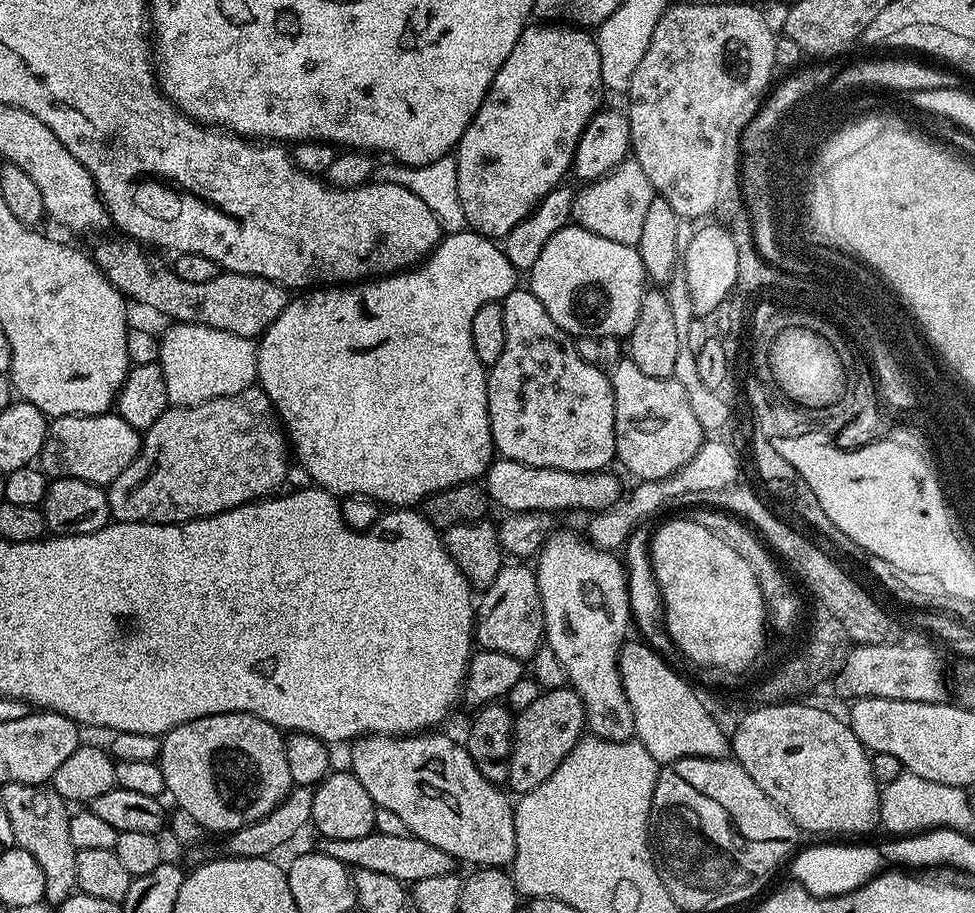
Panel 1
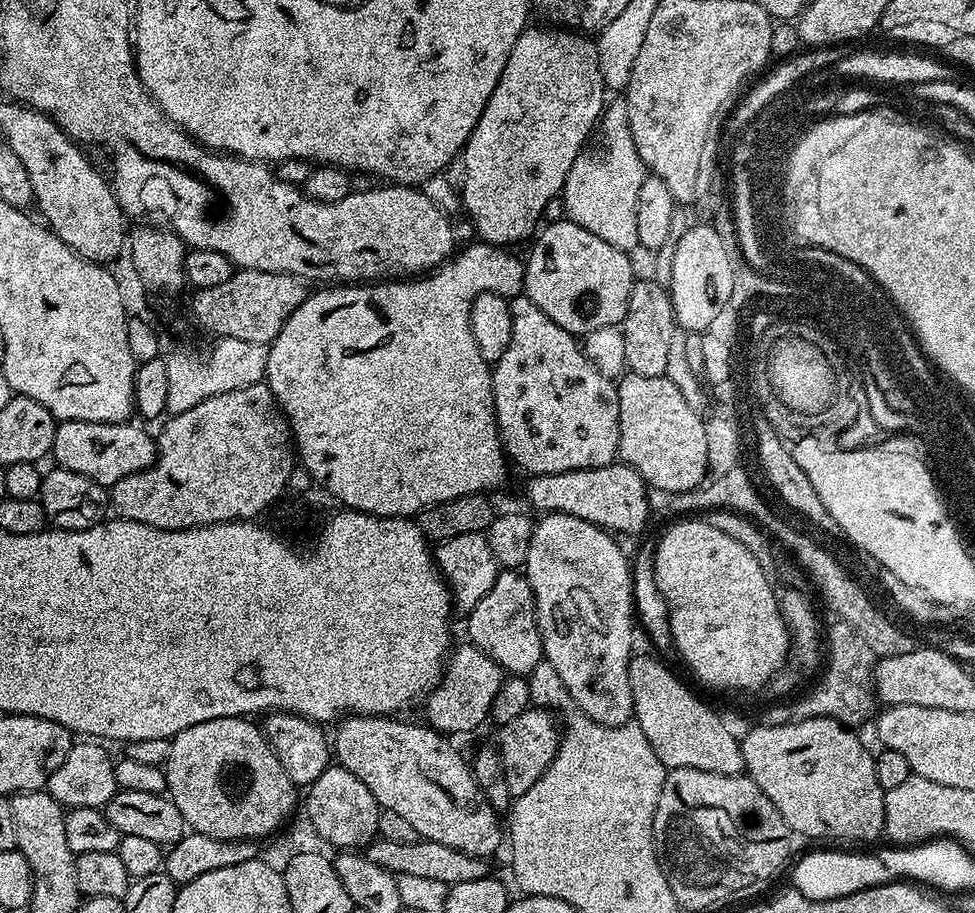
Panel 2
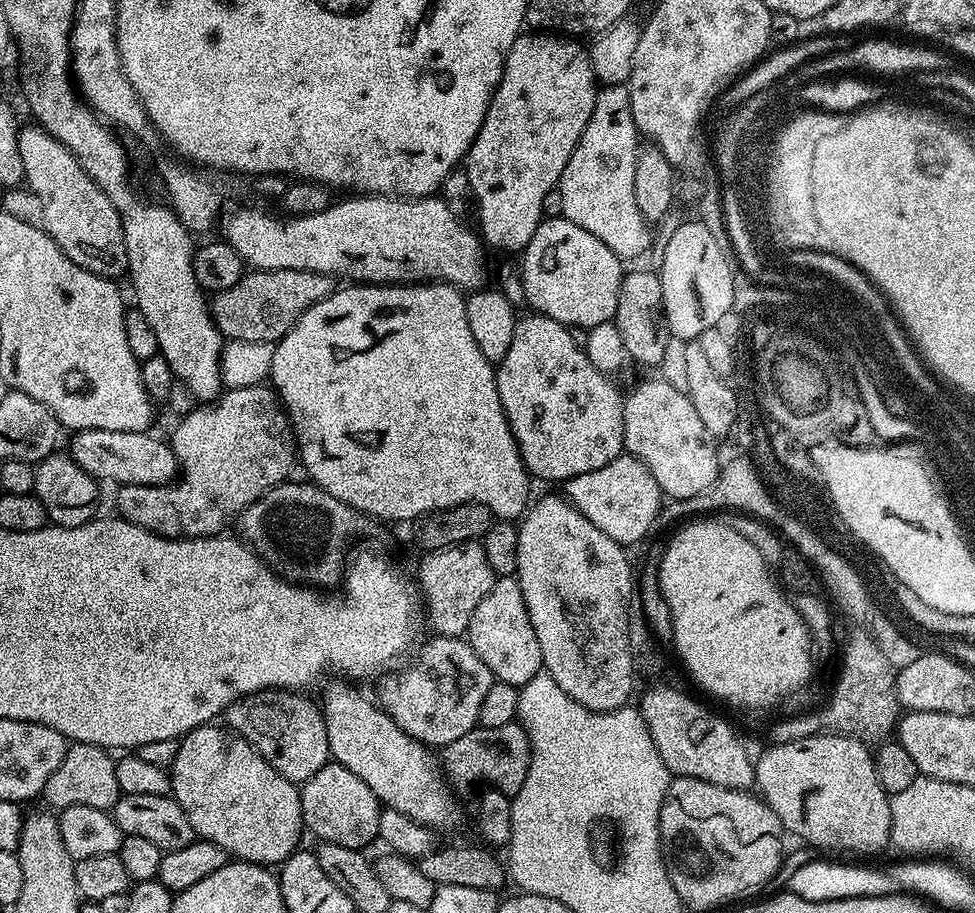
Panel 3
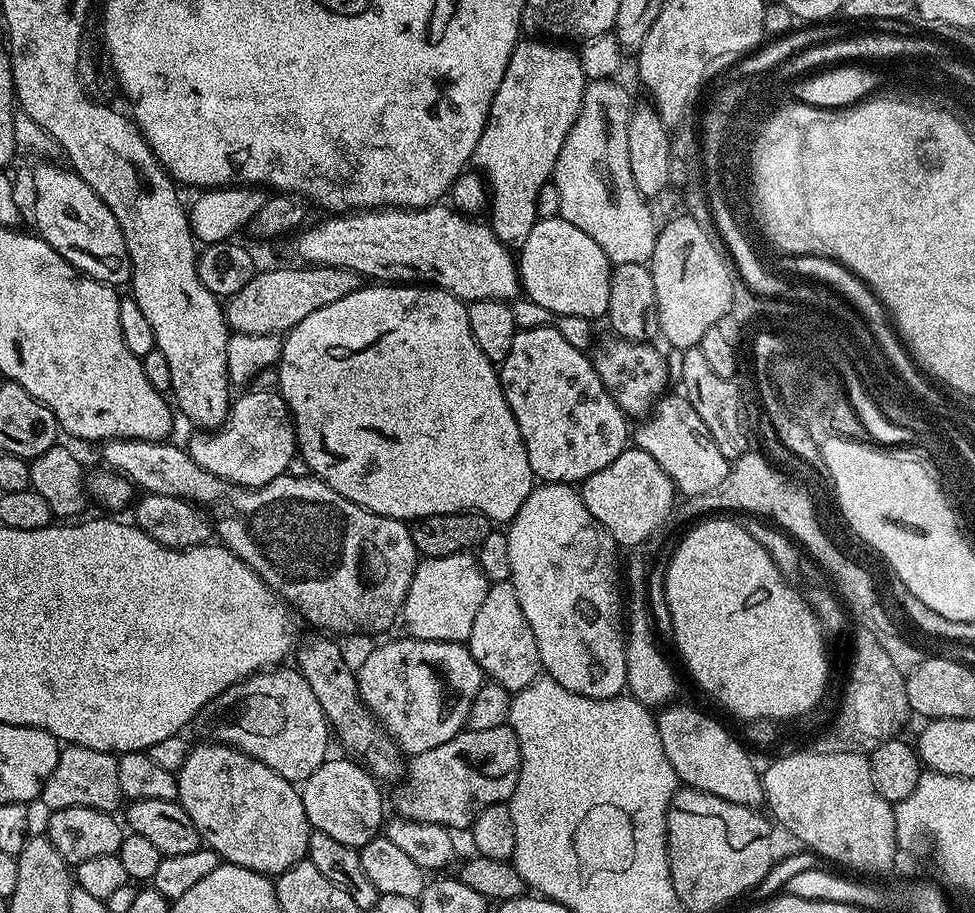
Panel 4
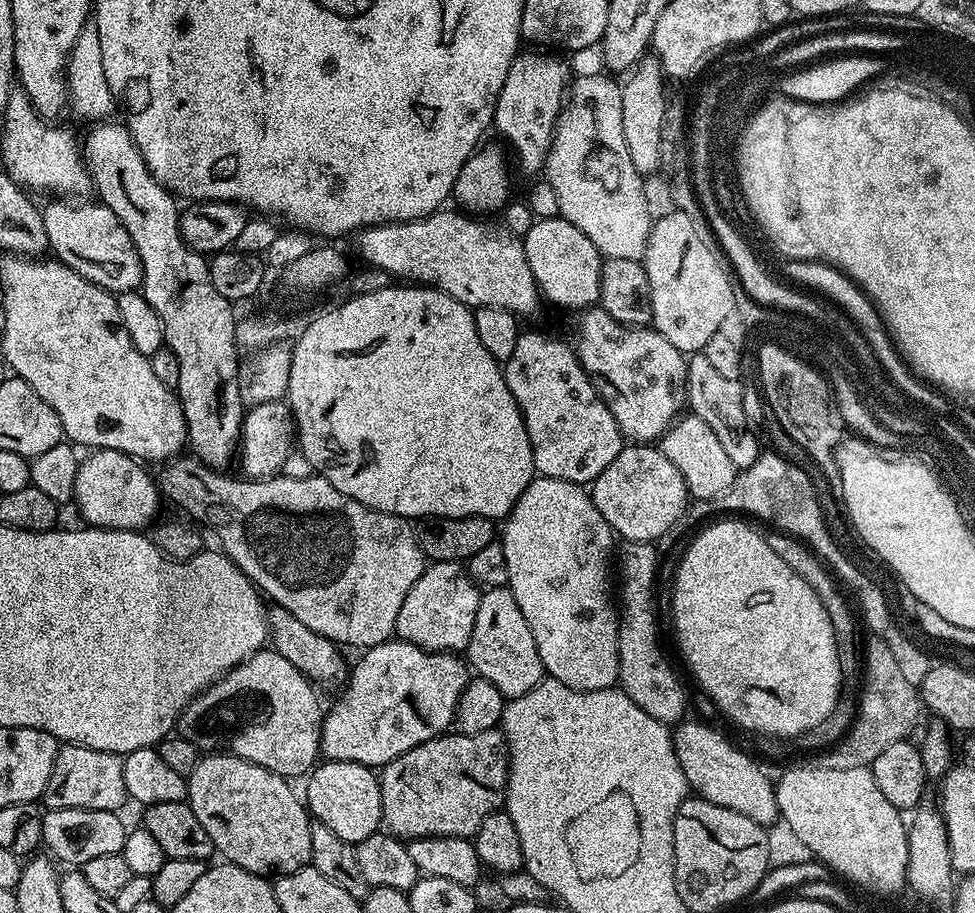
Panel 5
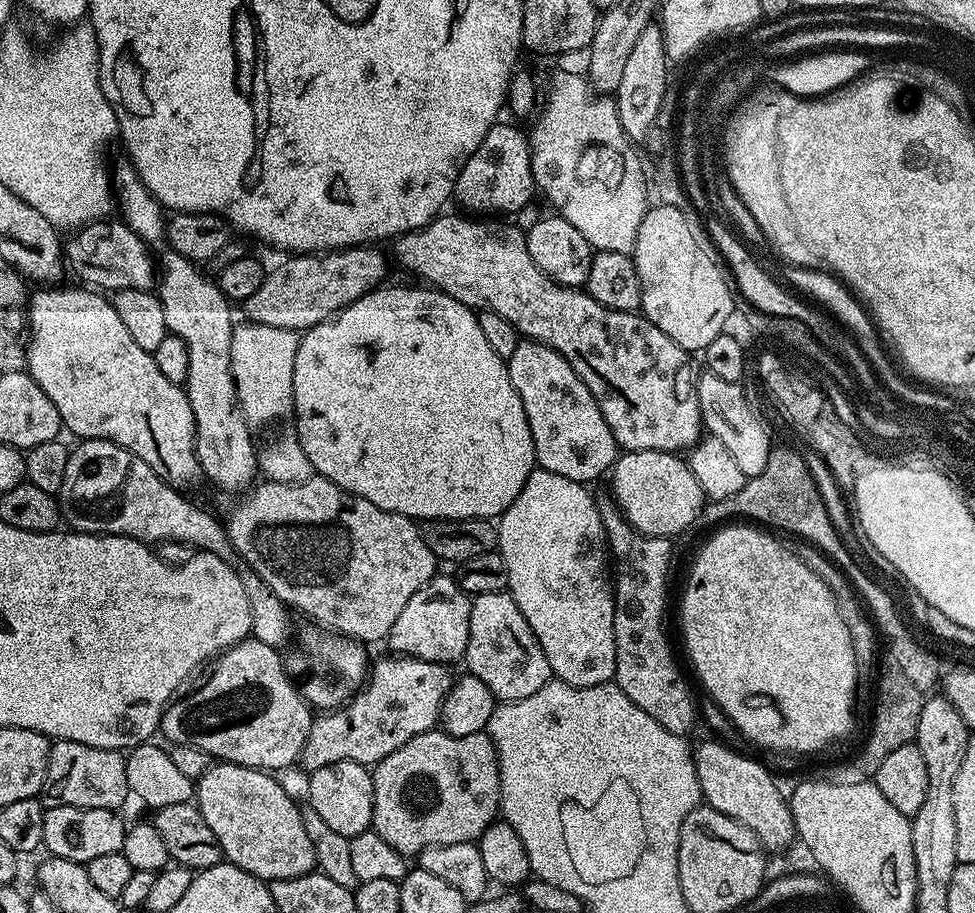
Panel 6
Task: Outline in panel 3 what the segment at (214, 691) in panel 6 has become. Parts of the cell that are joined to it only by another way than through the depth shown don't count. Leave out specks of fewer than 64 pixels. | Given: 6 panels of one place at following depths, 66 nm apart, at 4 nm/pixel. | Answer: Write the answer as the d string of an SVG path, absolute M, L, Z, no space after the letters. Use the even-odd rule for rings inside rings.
M296 690L255 692L253 696L244 696L229 704L222 713L229 732L252 745L266 762L270 762L270 766L274 766L274 770L278 770L278 774L282 774L282 778L297 786L303 785L330 762L321 705L304 696L307 695Z

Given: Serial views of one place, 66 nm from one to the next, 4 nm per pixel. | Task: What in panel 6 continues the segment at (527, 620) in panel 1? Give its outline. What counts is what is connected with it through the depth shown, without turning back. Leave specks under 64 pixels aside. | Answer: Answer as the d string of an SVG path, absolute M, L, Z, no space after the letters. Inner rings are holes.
M507 591L494 594L482 594L471 597L472 609L470 610L470 638L466 642L463 663L468 664L467 671L478 677L496 695L497 701L507 702L530 698L537 690L542 690L549 680L553 679L550 662L546 662L546 654L542 654L542 646L530 630L526 618L522 618L522 610L513 602Z

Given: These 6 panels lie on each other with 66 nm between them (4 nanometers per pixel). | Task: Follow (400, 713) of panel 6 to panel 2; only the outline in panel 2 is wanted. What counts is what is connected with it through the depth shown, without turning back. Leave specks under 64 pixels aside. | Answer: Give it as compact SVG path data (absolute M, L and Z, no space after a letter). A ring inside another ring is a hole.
M464 642L460 649L447 657L444 675L439 684L427 693L424 704L424 716L427 727L436 729L441 734L452 732L472 732L483 720L489 719L494 702L494 694L506 679L506 673L482 651L470 642Z

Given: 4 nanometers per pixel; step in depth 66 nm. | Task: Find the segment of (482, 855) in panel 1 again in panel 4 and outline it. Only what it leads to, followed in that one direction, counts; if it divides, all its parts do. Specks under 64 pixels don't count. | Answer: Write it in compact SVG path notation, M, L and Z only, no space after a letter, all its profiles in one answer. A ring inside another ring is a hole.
M316 634L313 640L306 641L301 648L299 645L294 652L295 667L304 675L306 682L310 682L310 690L314 690L314 698L318 698L318 706L322 706L328 719L331 735L340 739L341 746L348 751L345 753L359 761L377 781L395 781L402 772L402 753L361 700L353 665L352 668L348 665L343 650L332 640L335 639Z

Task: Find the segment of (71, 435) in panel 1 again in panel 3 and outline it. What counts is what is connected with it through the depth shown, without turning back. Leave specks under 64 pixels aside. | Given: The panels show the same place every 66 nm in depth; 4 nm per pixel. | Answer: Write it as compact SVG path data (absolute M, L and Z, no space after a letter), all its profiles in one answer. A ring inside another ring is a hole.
M82 430L75 433L71 438L72 449L70 455L86 474L90 474L97 482L109 480L112 486L123 486L125 484L170 484L178 476L178 465L176 455L172 452L167 439L159 440L152 436L151 431L146 432L123 432L122 430Z

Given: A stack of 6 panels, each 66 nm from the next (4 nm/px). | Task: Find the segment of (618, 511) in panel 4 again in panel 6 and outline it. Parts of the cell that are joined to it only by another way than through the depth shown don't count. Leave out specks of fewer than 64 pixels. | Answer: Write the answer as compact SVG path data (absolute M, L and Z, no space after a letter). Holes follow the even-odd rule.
M658 450L624 452L617 455L616 462L610 469L611 476L611 499L620 509L620 513L628 520L628 525L644 536L676 538L679 532L686 531L692 523L695 525L700 519L700 512L704 509L706 497L702 486L698 486L698 478L694 478L694 474L688 468L687 459L681 458L679 455Z

